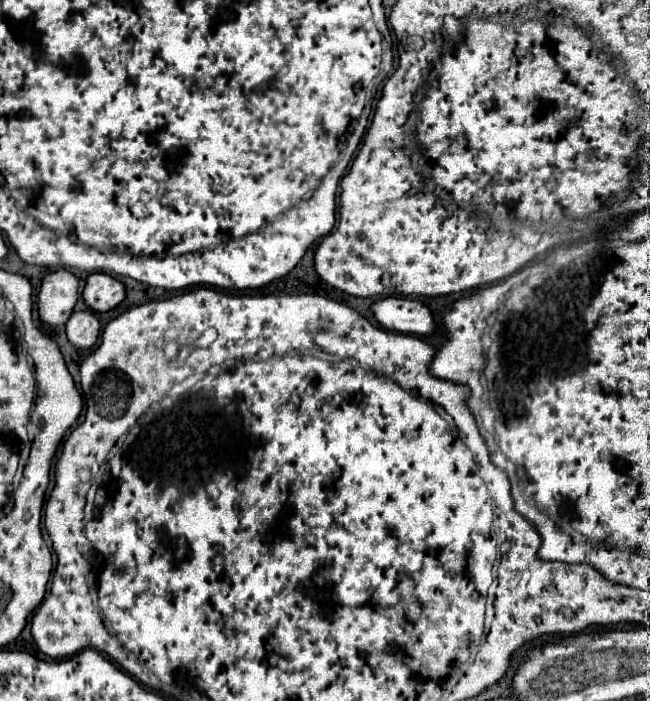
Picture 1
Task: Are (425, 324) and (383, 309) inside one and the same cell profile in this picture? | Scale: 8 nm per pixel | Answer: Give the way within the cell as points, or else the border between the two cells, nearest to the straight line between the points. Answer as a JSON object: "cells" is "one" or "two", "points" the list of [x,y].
{"cells":"one","points":[[403,324]]}

